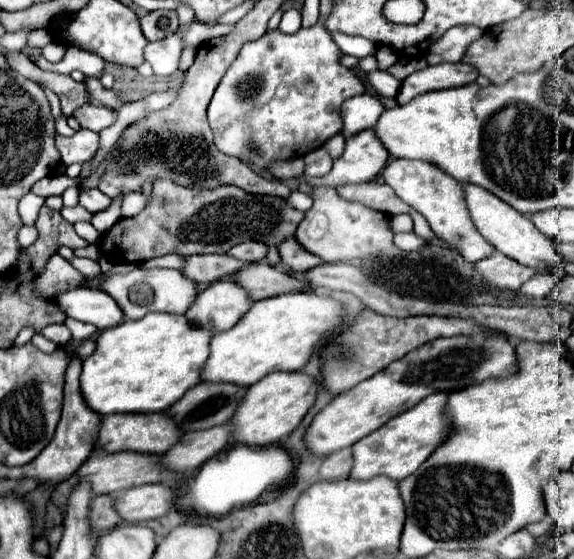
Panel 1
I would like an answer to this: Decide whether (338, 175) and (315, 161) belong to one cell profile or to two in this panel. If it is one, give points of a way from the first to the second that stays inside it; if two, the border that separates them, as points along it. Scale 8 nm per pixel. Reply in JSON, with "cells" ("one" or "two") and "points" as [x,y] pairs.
{"cells":"two","points":[[303,175],[307,177],[312,177],[314,179],[321,178],[322,176],[327,176],[330,173],[333,161]]}

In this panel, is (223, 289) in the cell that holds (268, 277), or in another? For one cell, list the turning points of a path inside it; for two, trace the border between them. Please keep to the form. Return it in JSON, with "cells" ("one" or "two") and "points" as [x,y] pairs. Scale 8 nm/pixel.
{"cells":"two","points":[[229,279],[233,280],[233,283],[239,284],[242,288],[244,288],[245,295],[248,295],[248,298],[253,301]]}

